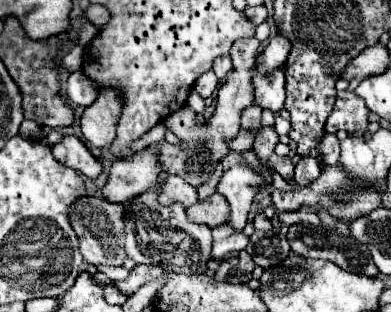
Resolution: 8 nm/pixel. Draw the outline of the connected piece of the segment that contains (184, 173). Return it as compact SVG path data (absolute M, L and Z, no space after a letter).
M256 38L248 40L236 40L230 50L230 58L234 64L234 72L224 80L224 84L218 88L216 96L216 108L214 114L208 118L206 124L196 124L196 112L172 112L166 118L168 130L172 130L180 138L180 148L178 144L162 144L162 168L170 176L180 176L184 182L190 186L198 188L200 184L208 182L208 176L214 172L216 164L224 160L224 156L230 152L228 140L236 138L240 132L240 116L242 112L254 104L254 94L252 94L252 76L254 76L254 64L256 64L256 52L258 52L260 42Z

